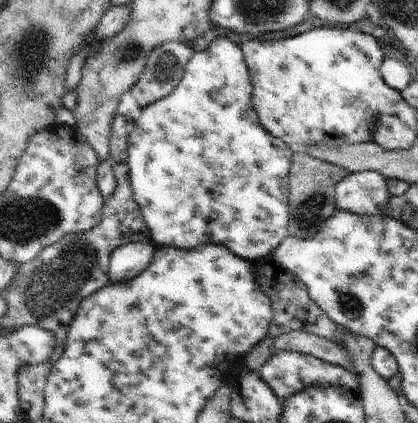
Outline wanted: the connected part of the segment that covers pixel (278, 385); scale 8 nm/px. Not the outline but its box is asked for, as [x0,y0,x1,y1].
[259,352,359,400]

